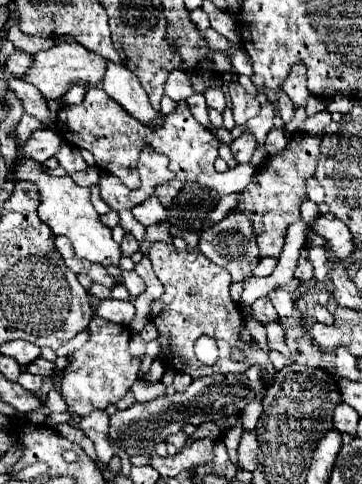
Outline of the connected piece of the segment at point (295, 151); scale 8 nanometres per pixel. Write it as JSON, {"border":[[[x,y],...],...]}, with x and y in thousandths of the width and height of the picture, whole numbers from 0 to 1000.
{"border":[[[815,275],[798,291],[793,312],[771,324],[738,329],[710,349],[704,374],[671,395],[671,407],[655,424],[655,432],[699,440],[699,469],[704,469],[721,531],[771,531],[776,510],[782,510],[787,473],[804,461],[831,452],[826,424],[831,424],[831,411],[848,407],[843,370],[870,362],[870,345],[887,324],[881,295],[887,295],[881,283],[859,283],[848,275]]]}

